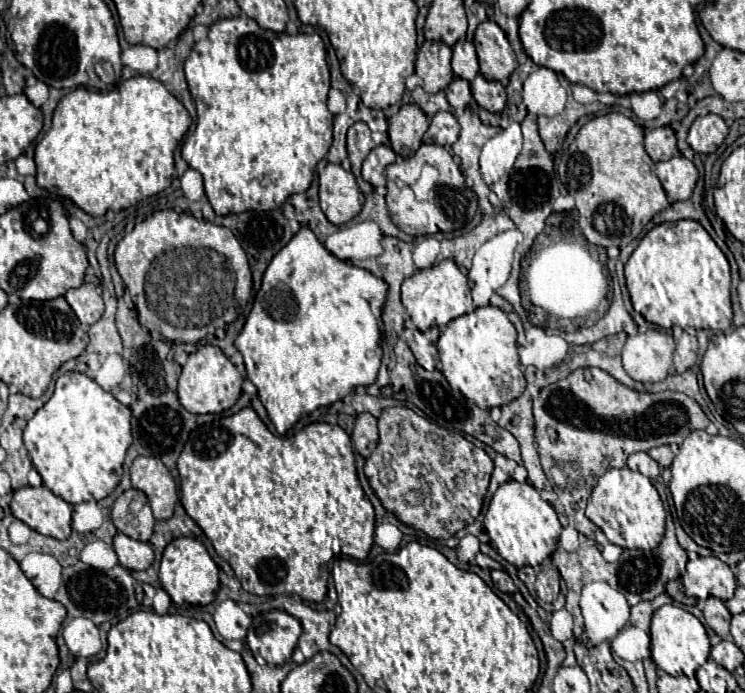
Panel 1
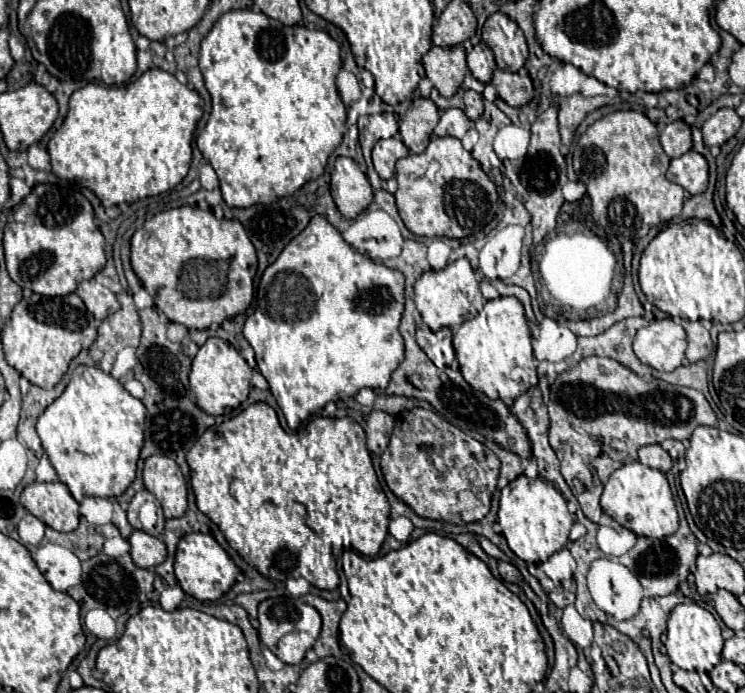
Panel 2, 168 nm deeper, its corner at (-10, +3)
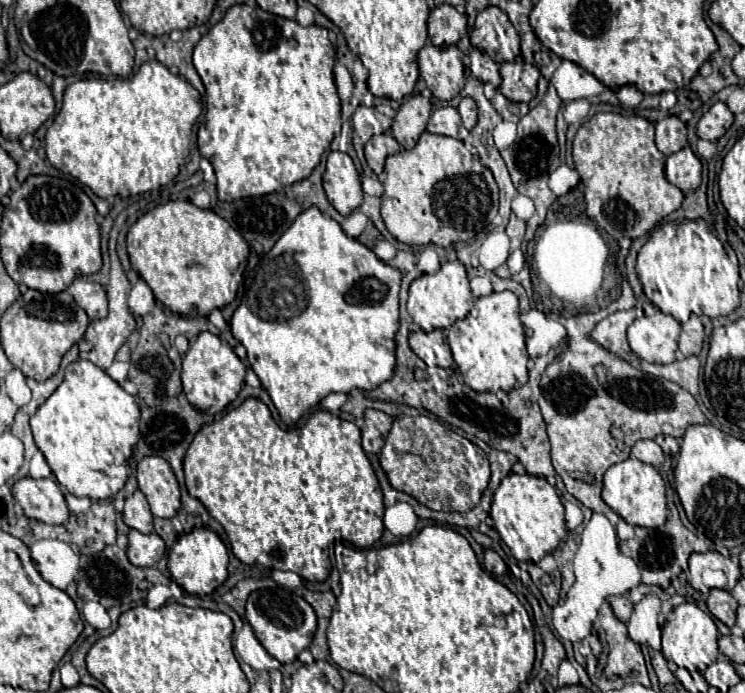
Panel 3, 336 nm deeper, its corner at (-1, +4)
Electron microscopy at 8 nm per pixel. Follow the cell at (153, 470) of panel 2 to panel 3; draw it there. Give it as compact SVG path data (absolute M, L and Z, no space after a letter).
M147 456L137 466L139 490L147 496L151 514L173 518L181 506L181 490L177 478L161 456Z

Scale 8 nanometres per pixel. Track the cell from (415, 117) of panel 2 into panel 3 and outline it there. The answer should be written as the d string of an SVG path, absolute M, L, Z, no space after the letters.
M417 94L401 104L399 112L393 118L391 134L403 148L413 148L419 136L425 132L431 118L431 102Z

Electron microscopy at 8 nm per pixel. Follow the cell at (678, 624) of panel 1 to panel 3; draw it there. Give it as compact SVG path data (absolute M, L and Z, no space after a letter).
M683 602L683 604L675 606L671 618L663 624L663 634L661 634L663 648L661 648L661 652L667 660L673 660L679 668L687 668L691 674L695 674L695 672L701 674L711 662L715 662L719 658L717 634L719 634L717 626L709 614L699 610L695 604Z

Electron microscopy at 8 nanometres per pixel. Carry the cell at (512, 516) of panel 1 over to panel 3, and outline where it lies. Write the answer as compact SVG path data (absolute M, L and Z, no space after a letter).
M531 474L505 476L493 496L489 514L493 518L493 528L499 532L501 540L509 546L511 556L517 560L537 564L545 554L553 552L569 536L565 530L565 510L555 488L545 478Z

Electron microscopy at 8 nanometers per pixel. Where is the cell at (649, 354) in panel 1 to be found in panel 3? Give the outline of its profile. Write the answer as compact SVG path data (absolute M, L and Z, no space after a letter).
M663 312L645 314L627 328L631 350L645 362L671 364L677 352L681 324Z

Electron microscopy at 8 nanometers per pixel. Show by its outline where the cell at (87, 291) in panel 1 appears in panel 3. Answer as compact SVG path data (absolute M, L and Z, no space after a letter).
M75 278L67 292L75 298L75 302L87 312L89 320L107 316L107 294L101 284L91 282L87 278Z

